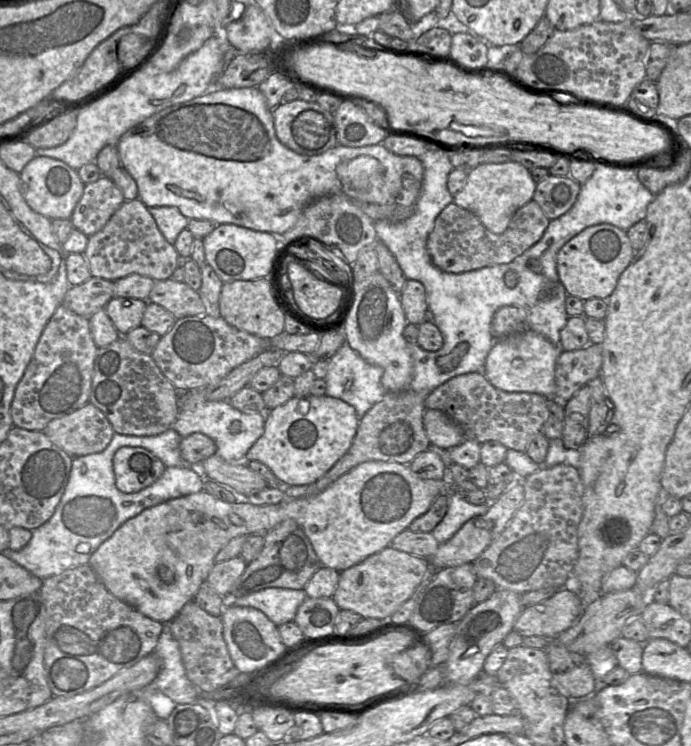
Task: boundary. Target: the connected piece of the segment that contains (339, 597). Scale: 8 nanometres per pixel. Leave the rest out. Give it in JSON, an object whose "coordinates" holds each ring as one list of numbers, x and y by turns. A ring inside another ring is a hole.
{"coordinates":[[387,547,363,562,340,572,332,597,340,610,348,610,363,618,388,620,408,601,431,572,429,560]]}

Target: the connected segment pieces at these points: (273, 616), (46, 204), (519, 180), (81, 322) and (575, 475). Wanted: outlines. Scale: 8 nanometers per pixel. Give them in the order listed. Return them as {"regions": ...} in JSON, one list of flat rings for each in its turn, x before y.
{"regions":[[[266,588,241,598,224,598,225,606,251,607,261,611,276,626,293,622,298,608,306,600,305,590,292,590,282,588]],[[35,156,25,165,19,176,22,195,33,211,50,220,70,219,75,206,82,197,85,185,76,170,63,161]],[[482,163,468,170,463,189,453,196,453,203,472,212,492,233,502,234,513,214,533,199,537,183,530,170,520,163]],[[62,303,56,308,16,385,10,405,15,427,43,431,51,420,65,416,89,402,98,347,91,337,88,318,74,313]],[[568,462,555,465,551,468,542,468,522,480,525,489,524,501,514,514,504,531,488,546,482,554,473,562,478,578,486,578,495,583,498,589,505,589,523,594,528,591,541,590,545,588,562,589,573,581,573,569,579,555,578,549,578,526,583,515,584,485,578,469]]]}

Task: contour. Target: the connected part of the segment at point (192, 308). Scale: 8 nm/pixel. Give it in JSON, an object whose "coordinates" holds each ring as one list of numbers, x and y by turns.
{"coordinates":[[171,278,155,281,147,301,162,306,176,320,204,315,208,312,199,291,191,289,184,282,176,282]]}

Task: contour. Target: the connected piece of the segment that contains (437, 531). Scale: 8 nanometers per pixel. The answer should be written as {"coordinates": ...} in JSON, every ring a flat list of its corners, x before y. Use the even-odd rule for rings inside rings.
{"coordinates":[[442,495,442,496,449,497,449,508,448,508,446,515,442,519,442,521,436,526,436,528,433,530,433,532,431,532,439,544,443,544,443,543,447,542,448,540,450,540,468,520,470,520,476,516,484,515,489,509,490,503,476,506,467,501,462,500,458,495]]}

